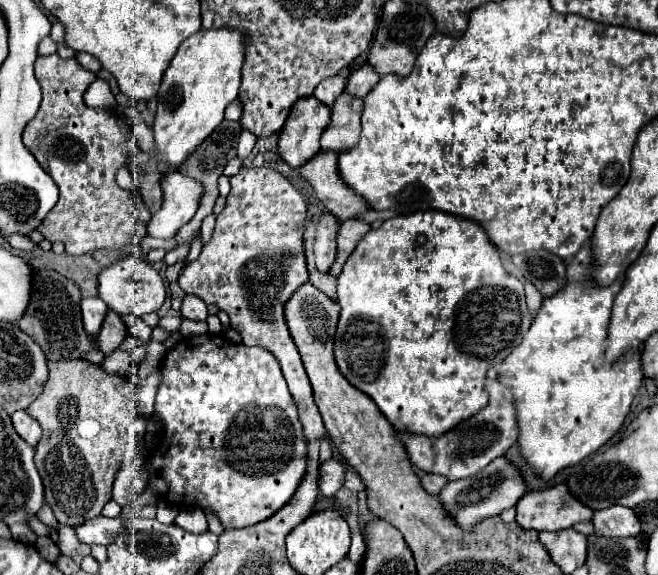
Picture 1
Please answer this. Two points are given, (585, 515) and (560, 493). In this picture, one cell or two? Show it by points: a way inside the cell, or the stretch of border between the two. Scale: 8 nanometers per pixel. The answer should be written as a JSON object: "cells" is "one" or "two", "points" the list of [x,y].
{"cells":"one","points":[[573,505]]}

